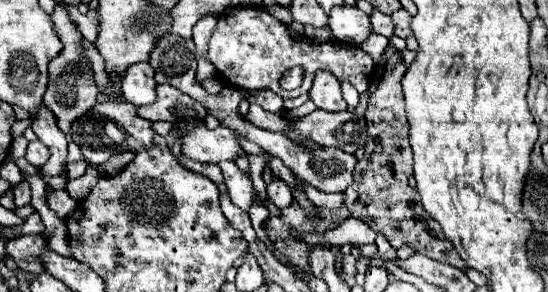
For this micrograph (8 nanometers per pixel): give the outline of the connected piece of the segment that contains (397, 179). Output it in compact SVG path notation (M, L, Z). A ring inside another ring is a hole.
M410 49L396 51L384 67L378 89L368 99L368 107L364 111L368 125L366 151L354 169L354 185L346 189L344 203L350 209L352 217L362 219L376 233L384 233L392 247L400 249L402 245L410 245L418 253L430 259L464 269L466 263L454 251L450 241L446 241L446 237L440 233L436 221L432 221L424 213L419 203L418 191L410 188L408 184L408 178L412 175L412 153L408 143L408 121L406 121L400 81L412 61L414 61L414 51Z

